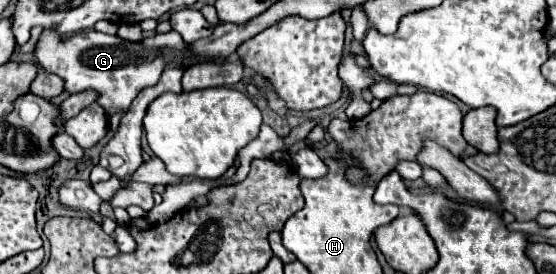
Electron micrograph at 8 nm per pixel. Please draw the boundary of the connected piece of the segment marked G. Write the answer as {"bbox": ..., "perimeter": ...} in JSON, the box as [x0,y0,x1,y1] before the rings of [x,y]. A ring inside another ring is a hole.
{"bbox":[35,31,191,117],"perimeter":[[[43,31],[35,49],[35,57],[41,67],[49,73],[59,75],[65,81],[65,89],[69,93],[89,89],[97,91],[99,105],[109,117],[123,117],[141,89],[155,85],[167,65],[175,63],[183,67],[187,55],[191,55],[189,43],[185,43],[177,31],[157,33],[153,37],[145,37],[139,43],[121,39],[119,35],[105,35],[97,31],[83,31],[69,39],[61,39],[55,33]]]}

